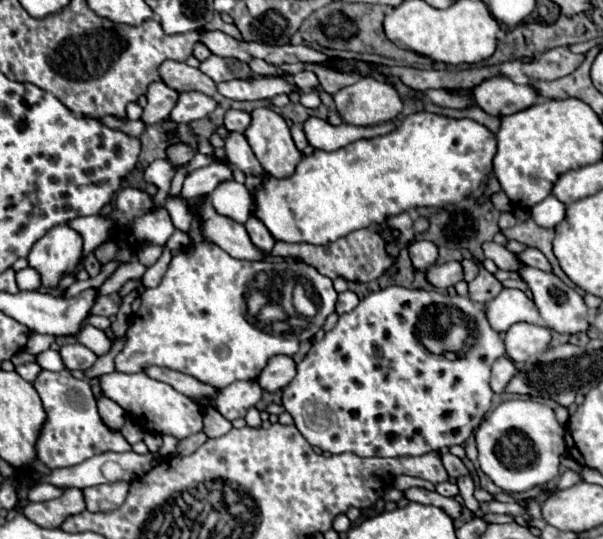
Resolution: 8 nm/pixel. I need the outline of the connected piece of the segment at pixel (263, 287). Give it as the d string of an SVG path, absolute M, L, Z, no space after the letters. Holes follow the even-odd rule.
M200 242L174 256L162 282L142 294L142 314L138 310L132 318L132 324L126 332L128 340L122 352L116 356L116 370L132 374L156 364L196 376L196 380L212 384L216 390L222 390L236 380L256 380L272 356L292 356L298 352L302 340L314 338L324 320L334 312L334 304L336 290L332 280L308 264L286 260L236 260L222 248ZM296 284L306 290L306 296L316 306L314 318L306 318L296 312L292 304L292 290Z

